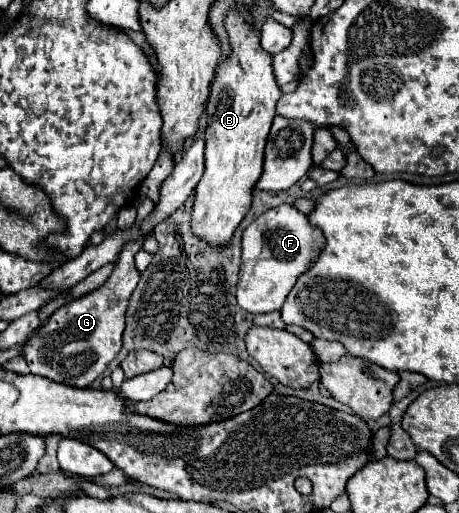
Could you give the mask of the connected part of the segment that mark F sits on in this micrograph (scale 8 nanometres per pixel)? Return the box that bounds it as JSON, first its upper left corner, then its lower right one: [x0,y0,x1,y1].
[237,205,323,315]

